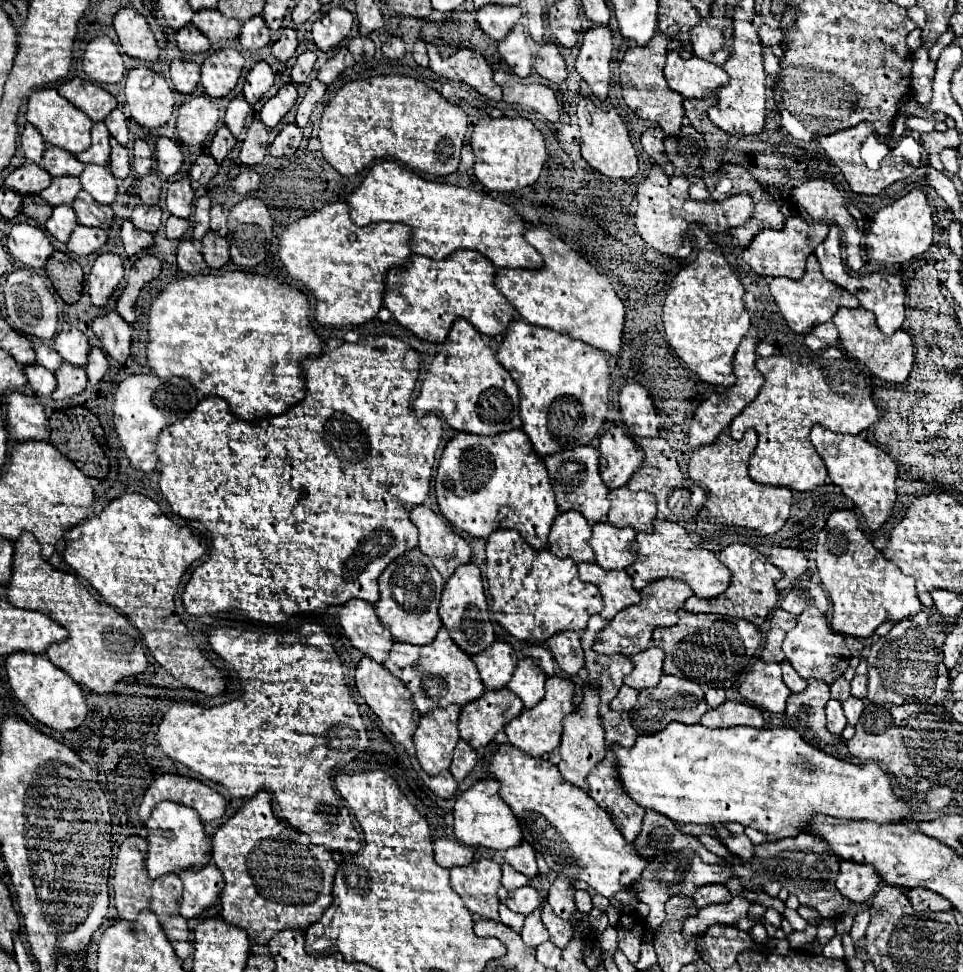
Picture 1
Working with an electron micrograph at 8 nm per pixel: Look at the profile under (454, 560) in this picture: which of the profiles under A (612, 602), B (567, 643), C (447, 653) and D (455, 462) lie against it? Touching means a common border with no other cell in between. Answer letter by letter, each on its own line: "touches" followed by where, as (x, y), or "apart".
A: apart
B: apart
C: apart
D: touches (450, 522)

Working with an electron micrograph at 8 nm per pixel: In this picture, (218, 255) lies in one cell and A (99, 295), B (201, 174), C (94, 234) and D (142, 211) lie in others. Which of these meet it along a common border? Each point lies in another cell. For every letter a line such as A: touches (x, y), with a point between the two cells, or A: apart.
A: apart
B: apart
C: apart
D: apart

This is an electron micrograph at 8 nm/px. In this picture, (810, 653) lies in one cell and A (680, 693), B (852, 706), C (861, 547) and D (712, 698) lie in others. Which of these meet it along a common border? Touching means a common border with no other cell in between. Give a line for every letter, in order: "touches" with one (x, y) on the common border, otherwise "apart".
A: apart
B: apart
C: touches (833, 628)
D: apart

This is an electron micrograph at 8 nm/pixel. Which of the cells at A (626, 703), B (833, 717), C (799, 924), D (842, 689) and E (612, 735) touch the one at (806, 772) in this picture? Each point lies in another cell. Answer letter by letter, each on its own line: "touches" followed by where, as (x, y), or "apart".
A: apart
B: apart
C: apart
D: apart
E: touches (623, 746)

